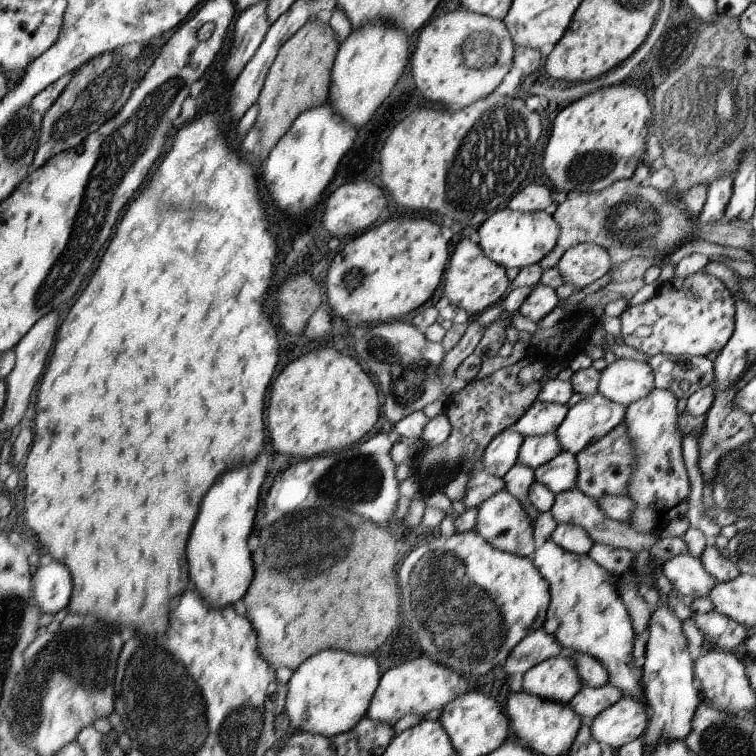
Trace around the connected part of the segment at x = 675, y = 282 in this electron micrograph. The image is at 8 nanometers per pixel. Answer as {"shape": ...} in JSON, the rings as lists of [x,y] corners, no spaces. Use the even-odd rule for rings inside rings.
{"shape":[[[702,268],[686,278],[672,277],[645,303],[626,307],[619,316],[621,335],[626,346],[632,346],[649,357],[657,354],[706,357],[710,352],[719,353],[730,340],[735,329],[735,312],[735,300],[726,285],[716,276],[710,276],[706,268]]]}

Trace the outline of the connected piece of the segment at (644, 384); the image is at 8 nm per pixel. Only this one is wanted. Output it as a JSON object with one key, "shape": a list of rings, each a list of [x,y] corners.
{"shape":[[[616,359],[600,372],[600,394],[622,404],[625,409],[655,388],[652,367],[646,362]]]}

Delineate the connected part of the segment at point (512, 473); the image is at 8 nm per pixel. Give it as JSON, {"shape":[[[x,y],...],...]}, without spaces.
{"shape":[[[516,462],[508,472],[503,476],[505,489],[512,493],[519,501],[528,518],[533,519],[533,524],[539,515],[539,512],[532,506],[532,502],[528,500],[528,490],[534,480],[534,470],[530,466],[524,466],[520,462]]]}

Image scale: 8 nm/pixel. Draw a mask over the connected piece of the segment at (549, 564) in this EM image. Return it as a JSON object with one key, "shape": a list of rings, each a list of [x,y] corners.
{"shape":[[[551,538],[540,548],[536,548],[532,556],[534,566],[540,574],[548,581],[550,589],[550,604],[547,610],[546,620],[543,628],[552,634],[563,646],[567,653],[584,653],[599,660],[608,670],[608,683],[622,690],[624,697],[634,696],[634,692],[640,690],[641,678],[632,674],[634,670],[634,657],[632,648],[636,633],[632,619],[628,614],[623,598],[619,594],[618,582],[615,575],[609,575],[596,564],[588,555],[578,555],[560,548]]]}

